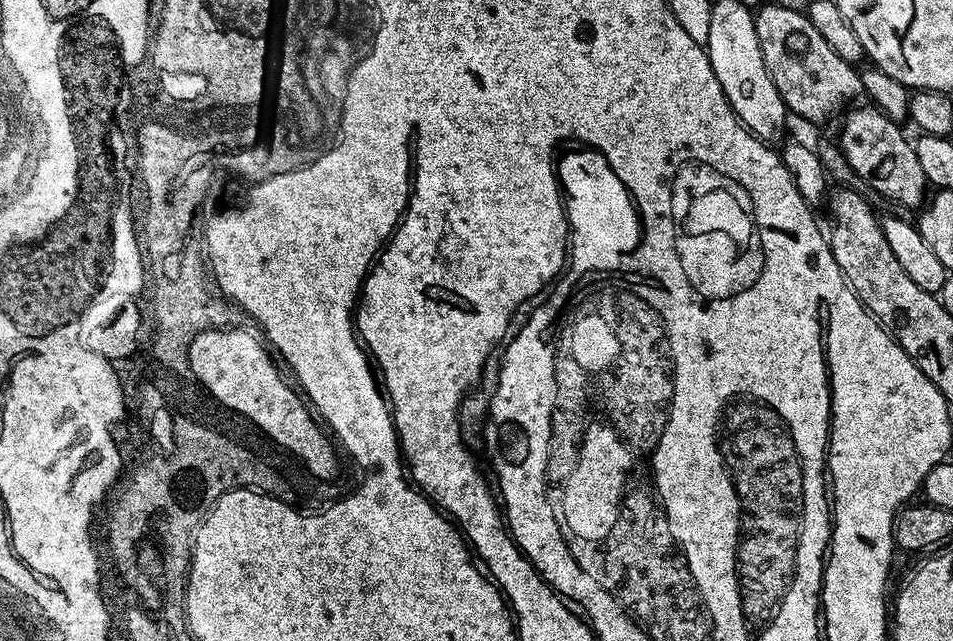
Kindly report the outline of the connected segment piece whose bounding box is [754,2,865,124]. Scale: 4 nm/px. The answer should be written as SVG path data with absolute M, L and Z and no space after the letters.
M768 2L755 9L754 15L758 46L762 46L766 70L793 117L801 116L812 124L820 124L827 116L840 111L843 113L856 102L851 100L861 99L865 95L859 71L830 50L830 42L814 30L804 12Z

